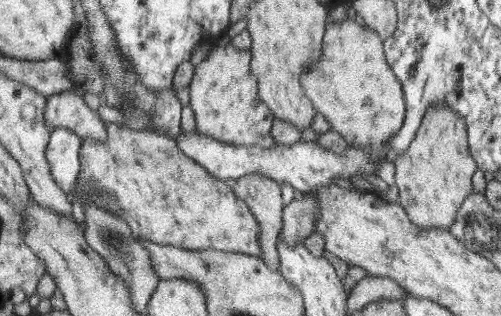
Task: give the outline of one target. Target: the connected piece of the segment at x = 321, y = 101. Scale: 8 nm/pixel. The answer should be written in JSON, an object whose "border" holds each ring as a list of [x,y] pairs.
{"border":[[[349,18],[328,21],[318,64],[305,71],[302,83],[316,109],[352,147],[370,147],[387,152],[387,142],[399,133],[404,123],[404,95],[387,59],[382,41],[374,29]]]}

